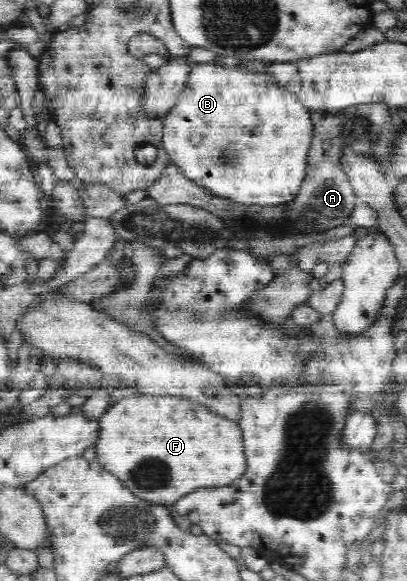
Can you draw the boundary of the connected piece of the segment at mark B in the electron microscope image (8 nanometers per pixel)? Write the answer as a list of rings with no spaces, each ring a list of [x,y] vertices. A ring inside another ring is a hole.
[[[202,63],[196,65],[179,97],[178,103],[167,112],[163,117],[163,144],[169,153],[171,163],[176,164],[188,179],[195,181],[198,185],[211,189],[216,195],[233,199],[246,205],[278,205],[284,201],[290,201],[294,197],[300,183],[306,175],[307,157],[313,142],[315,125],[312,123],[312,111],[301,102],[300,96],[292,88],[278,81],[274,73],[266,71],[265,73],[252,73],[247,71],[242,65],[236,67],[222,67],[217,63]]]

